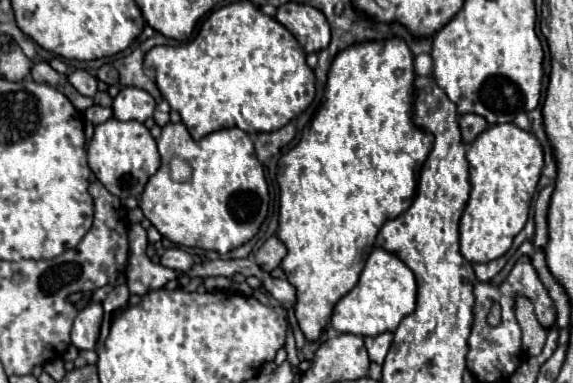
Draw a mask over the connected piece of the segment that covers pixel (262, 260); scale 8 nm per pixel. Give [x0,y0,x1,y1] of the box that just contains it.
[255,237,287,271]

